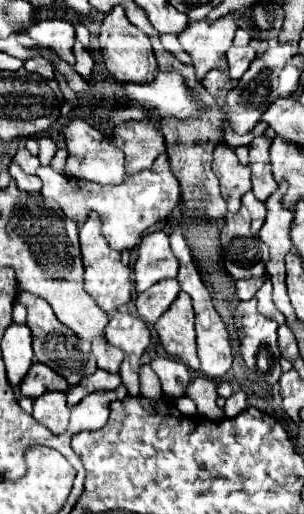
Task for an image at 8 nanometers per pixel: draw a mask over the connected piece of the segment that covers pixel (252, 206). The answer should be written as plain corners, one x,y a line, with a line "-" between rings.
246,192
246,194
242,196
242,204
250,210
250,216
252,216
252,232
258,234
260,226
264,224
264,218
266,218
264,202
260,202
252,192

